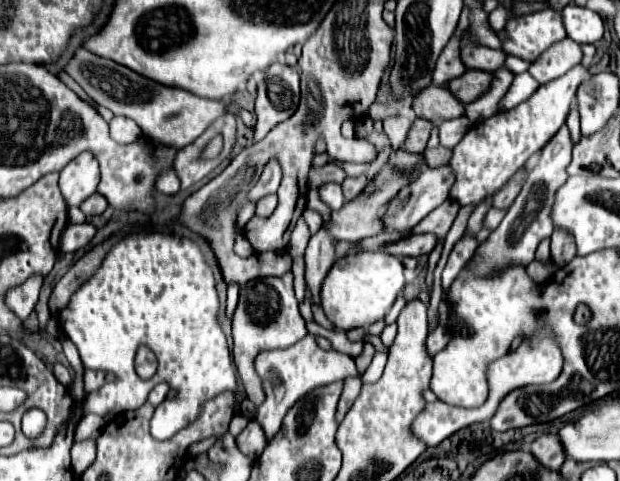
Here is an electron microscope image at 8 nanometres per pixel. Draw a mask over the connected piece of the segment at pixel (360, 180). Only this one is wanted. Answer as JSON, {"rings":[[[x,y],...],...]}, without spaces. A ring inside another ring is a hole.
{"rings":[[[362,174],[362,176],[356,176],[356,178],[346,178],[344,182],[342,182],[342,190],[344,190],[344,198],[346,200],[352,200],[352,198],[356,198],[362,190],[364,190],[364,186],[366,186],[366,176]]]}

